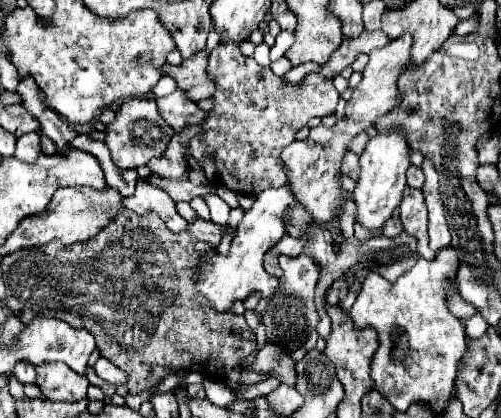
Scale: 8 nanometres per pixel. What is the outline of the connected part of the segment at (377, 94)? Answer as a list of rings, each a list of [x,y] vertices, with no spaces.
[[[406,32],[400,38],[386,44],[384,48],[372,50],[362,82],[354,88],[354,94],[348,100],[344,118],[340,118],[332,128],[324,128],[324,126],[312,128],[308,140],[292,142],[288,148],[284,148],[282,160],[288,168],[288,184],[296,192],[296,198],[300,200],[300,204],[312,212],[312,220],[316,224],[330,222],[340,216],[342,204],[346,200],[346,192],[342,190],[342,184],[340,184],[340,174],[342,174],[340,164],[342,164],[344,154],[348,152],[346,148],[348,142],[352,142],[360,132],[366,132],[370,126],[374,126],[374,122],[380,116],[388,114],[402,102],[396,82],[402,70],[406,68],[406,64],[410,62],[412,42],[414,42],[412,36]]]

